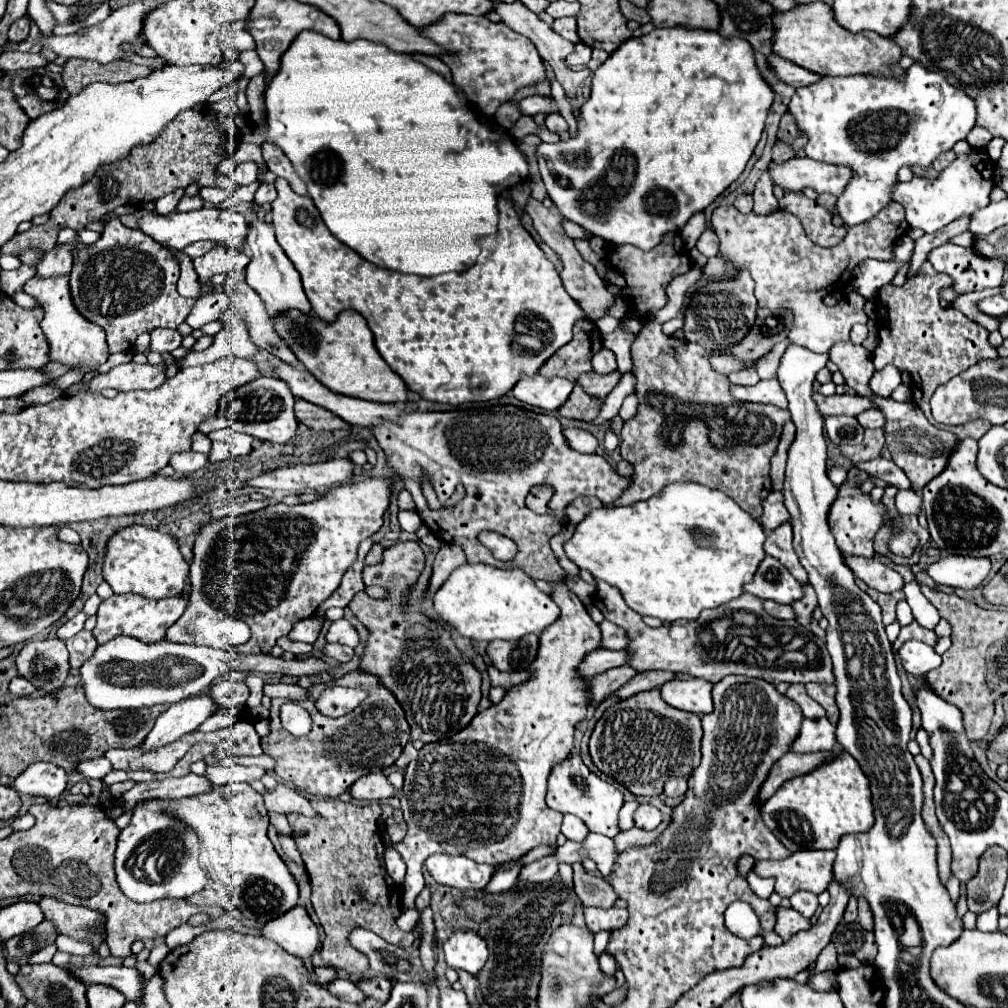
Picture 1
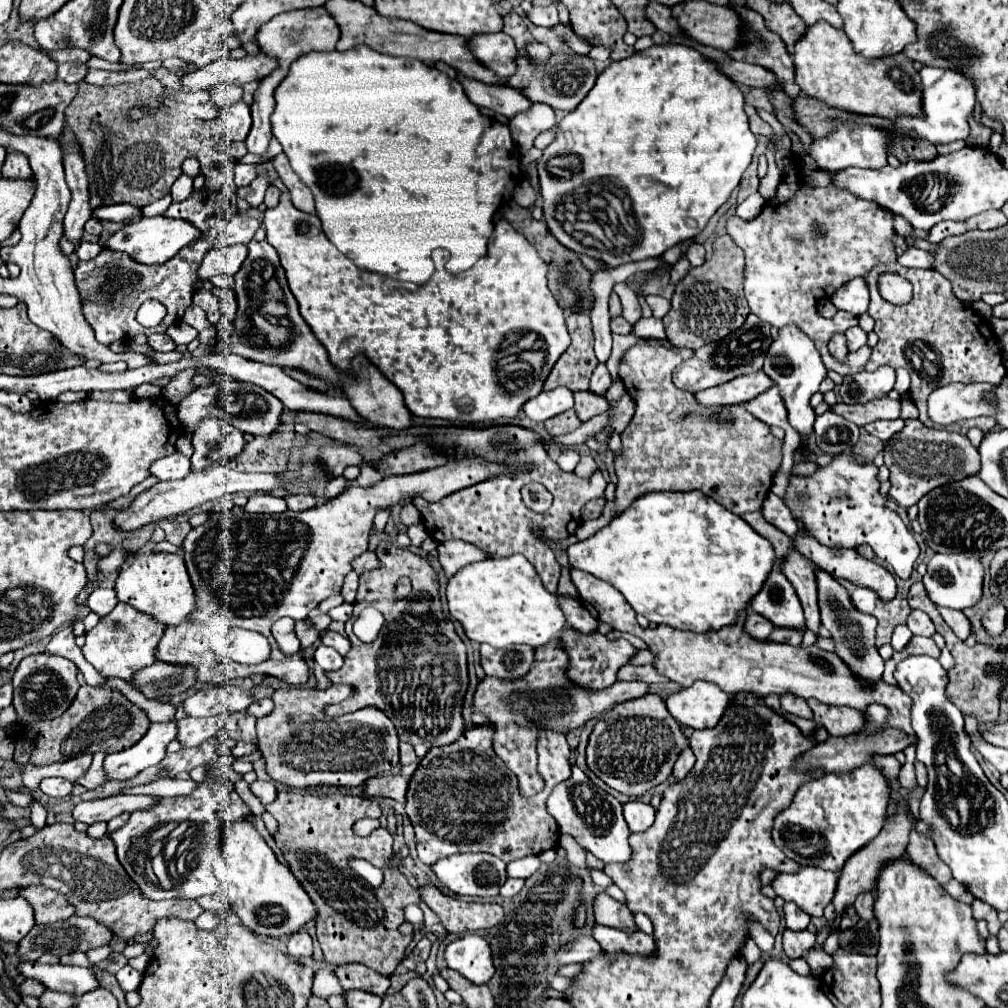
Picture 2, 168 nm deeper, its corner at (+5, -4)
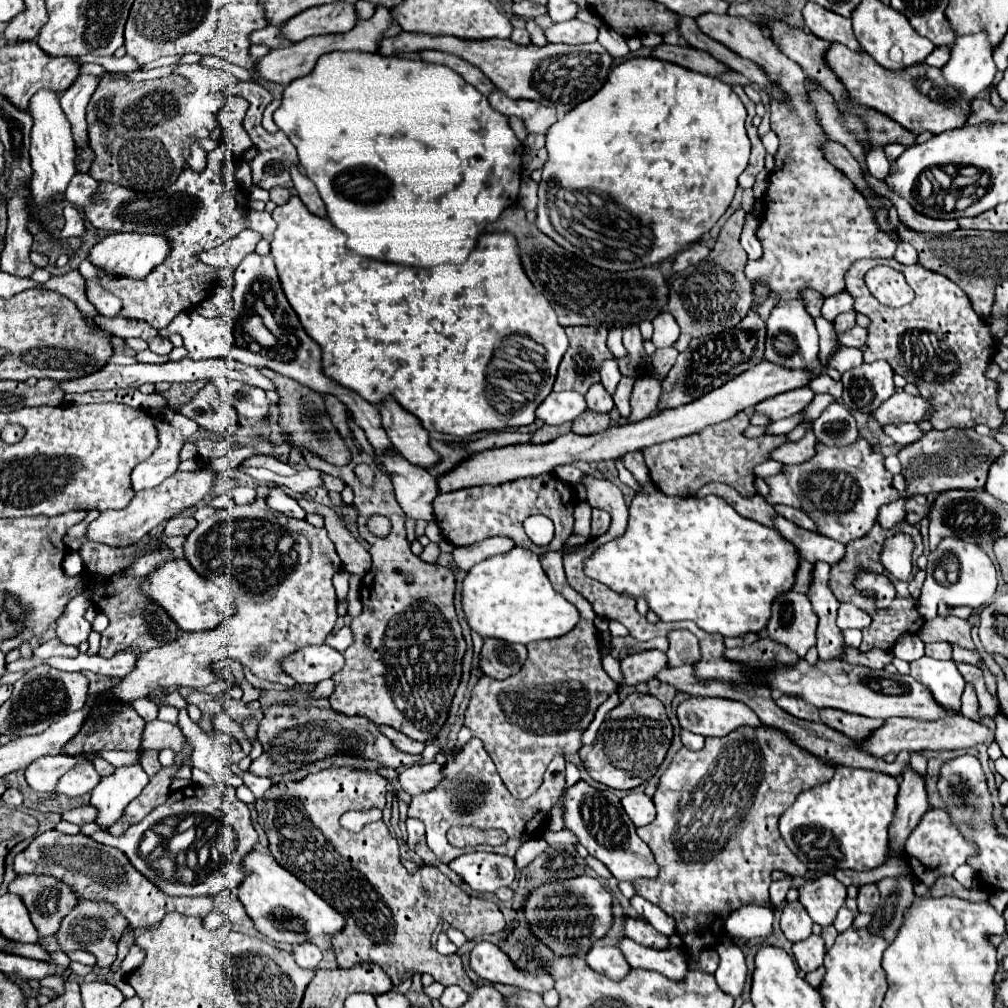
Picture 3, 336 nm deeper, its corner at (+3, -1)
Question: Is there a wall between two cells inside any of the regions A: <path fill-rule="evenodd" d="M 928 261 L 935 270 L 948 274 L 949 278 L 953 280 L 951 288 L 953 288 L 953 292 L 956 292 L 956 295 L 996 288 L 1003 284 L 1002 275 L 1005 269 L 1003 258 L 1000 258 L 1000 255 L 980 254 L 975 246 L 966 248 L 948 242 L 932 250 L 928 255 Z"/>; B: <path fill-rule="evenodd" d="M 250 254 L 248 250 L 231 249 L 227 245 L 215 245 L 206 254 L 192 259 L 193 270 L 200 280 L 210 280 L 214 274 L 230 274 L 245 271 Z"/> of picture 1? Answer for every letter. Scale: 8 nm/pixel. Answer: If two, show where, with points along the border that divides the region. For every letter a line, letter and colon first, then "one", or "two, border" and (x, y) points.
A: one
B: one

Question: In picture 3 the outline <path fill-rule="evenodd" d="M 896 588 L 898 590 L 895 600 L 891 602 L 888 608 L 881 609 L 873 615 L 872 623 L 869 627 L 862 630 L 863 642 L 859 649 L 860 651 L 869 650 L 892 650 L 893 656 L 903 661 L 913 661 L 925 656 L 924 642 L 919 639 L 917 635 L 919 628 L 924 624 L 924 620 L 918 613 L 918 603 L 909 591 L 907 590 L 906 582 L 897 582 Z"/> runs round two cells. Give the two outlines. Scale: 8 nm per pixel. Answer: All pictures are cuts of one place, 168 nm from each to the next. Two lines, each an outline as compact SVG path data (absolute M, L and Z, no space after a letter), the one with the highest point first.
M897 582L898 590L895 600L888 608L881 609L873 615L872 623L862 630L863 642L860 651L890 651L902 633L918 633L924 620L918 613L918 603L907 590L906 582Z
M902 633L895 641L892 653L894 657L907 662L920 659L925 656L924 642L917 633Z

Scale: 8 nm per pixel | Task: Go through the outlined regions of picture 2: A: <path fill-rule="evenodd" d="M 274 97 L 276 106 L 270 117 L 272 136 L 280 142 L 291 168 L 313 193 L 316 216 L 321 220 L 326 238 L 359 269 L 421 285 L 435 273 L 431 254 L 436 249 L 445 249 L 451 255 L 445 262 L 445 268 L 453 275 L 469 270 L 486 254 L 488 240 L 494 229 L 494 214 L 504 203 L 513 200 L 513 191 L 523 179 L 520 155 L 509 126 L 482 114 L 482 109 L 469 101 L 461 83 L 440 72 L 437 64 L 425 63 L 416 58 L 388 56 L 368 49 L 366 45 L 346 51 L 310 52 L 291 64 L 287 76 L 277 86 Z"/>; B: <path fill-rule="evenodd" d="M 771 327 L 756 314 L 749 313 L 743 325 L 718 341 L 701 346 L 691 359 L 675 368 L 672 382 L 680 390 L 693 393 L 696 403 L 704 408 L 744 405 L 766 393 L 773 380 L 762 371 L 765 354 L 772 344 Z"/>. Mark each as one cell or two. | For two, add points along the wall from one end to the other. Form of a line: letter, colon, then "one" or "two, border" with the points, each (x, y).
A: one
B: two, border (761, 371), (752, 371), (733, 377), (723, 383), (706, 387), (695, 395)

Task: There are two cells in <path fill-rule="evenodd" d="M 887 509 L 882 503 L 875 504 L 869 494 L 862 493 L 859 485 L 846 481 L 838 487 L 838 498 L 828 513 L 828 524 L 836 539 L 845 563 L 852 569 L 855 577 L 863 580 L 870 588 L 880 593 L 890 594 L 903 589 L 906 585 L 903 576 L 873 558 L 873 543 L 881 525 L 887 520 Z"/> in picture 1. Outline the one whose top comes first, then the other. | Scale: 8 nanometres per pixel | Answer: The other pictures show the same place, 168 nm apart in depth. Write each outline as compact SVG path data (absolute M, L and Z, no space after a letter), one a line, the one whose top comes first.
M846 481L838 487L838 498L828 513L828 524L842 555L873 558L873 543L881 525L887 520L887 509L882 503L875 504L869 494L862 493L859 485Z
M844 555L845 563L855 577L863 580L870 588L880 593L890 594L906 585L903 576L874 558L850 557Z

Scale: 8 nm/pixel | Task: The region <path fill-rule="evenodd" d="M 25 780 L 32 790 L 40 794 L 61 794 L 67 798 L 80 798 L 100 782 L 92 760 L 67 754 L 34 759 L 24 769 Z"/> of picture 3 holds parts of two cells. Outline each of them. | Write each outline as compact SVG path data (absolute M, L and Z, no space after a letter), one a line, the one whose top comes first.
M67 754L34 759L24 769L25 780L32 790L40 794L52 794L56 789L58 779L69 769L78 765L81 760L83 757Z
M85 756L78 765L69 769L58 779L54 793L67 798L80 798L90 793L101 778L96 773L92 760Z

